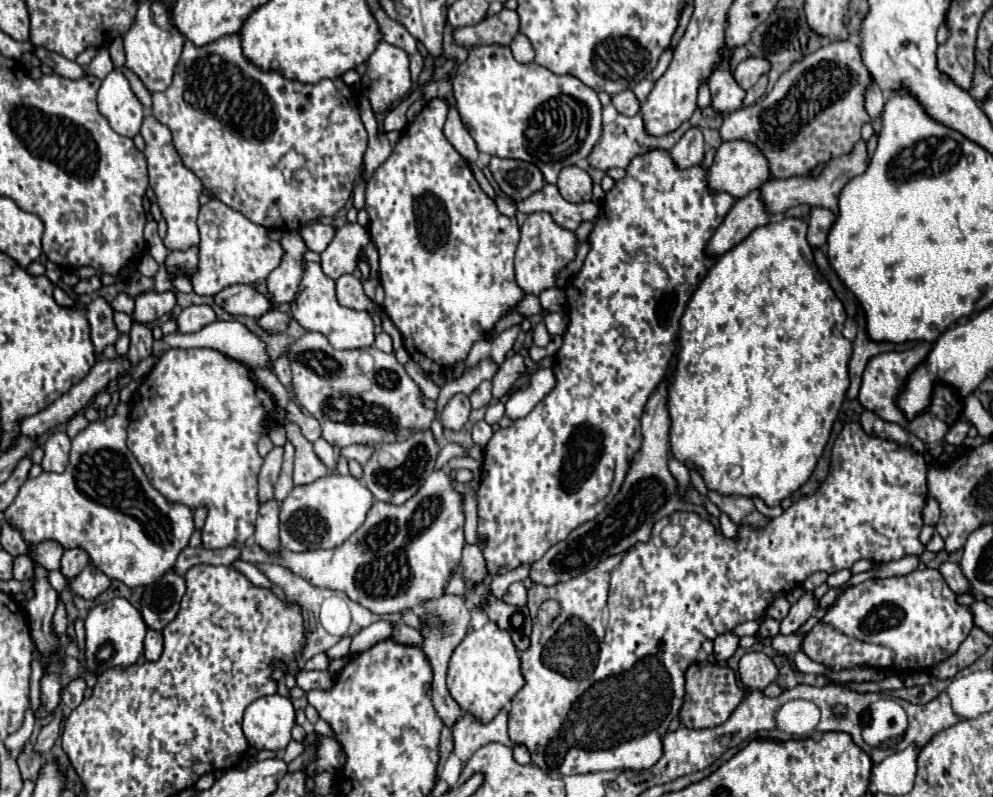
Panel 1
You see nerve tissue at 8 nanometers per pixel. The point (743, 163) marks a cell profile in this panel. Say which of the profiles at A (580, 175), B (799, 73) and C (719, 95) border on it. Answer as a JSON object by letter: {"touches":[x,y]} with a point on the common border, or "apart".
{"A":"apart","B":{"touches":[755,147]},"C":"apart"}

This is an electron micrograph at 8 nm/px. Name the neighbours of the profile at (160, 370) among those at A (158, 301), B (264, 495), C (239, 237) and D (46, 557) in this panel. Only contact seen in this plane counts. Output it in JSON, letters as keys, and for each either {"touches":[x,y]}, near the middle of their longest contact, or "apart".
{"A":"apart","B":{"touches":[258,483]},"C":"apart","D":"apart"}

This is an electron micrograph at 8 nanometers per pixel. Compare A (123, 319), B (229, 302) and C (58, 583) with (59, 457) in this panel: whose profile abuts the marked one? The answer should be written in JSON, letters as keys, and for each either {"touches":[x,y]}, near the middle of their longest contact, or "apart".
{"A":"apart","B":"apart","C":"apart"}

